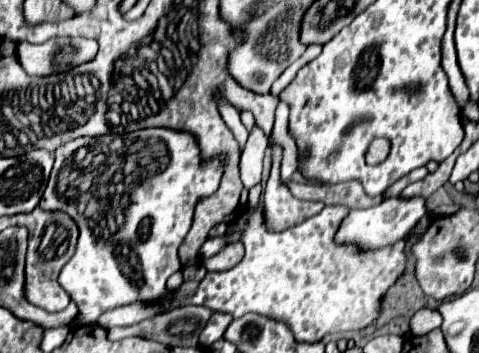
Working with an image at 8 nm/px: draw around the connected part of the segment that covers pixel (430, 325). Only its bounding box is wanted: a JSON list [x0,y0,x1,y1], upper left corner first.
[410,309,442,335]

